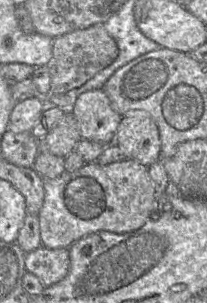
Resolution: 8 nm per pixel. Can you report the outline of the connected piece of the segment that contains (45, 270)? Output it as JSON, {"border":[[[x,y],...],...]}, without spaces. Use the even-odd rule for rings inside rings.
{"border":[[[41,245],[26,253],[25,267],[26,271],[36,275],[45,287],[51,286],[61,281],[69,272],[69,249],[50,249]]]}

